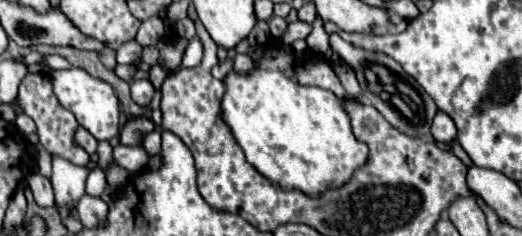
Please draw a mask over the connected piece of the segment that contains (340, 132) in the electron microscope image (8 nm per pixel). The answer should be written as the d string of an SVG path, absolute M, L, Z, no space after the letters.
M260 46L250 48L250 56L256 58L260 64L252 76L240 76L236 72L230 72L224 78L226 96L222 100L222 118L226 120L226 124L230 124L230 130L238 140L238 144L242 146L246 160L252 166L256 166L256 170L262 176L266 176L272 184L286 190L298 188L310 196L318 196L328 186L344 184L352 176L352 172L366 162L368 148L366 144L354 138L350 120L344 108L338 104L338 98L322 88L300 86L298 82L282 74L284 70L292 68L292 54L288 46L282 46L274 60L266 60L262 52L264 48Z

